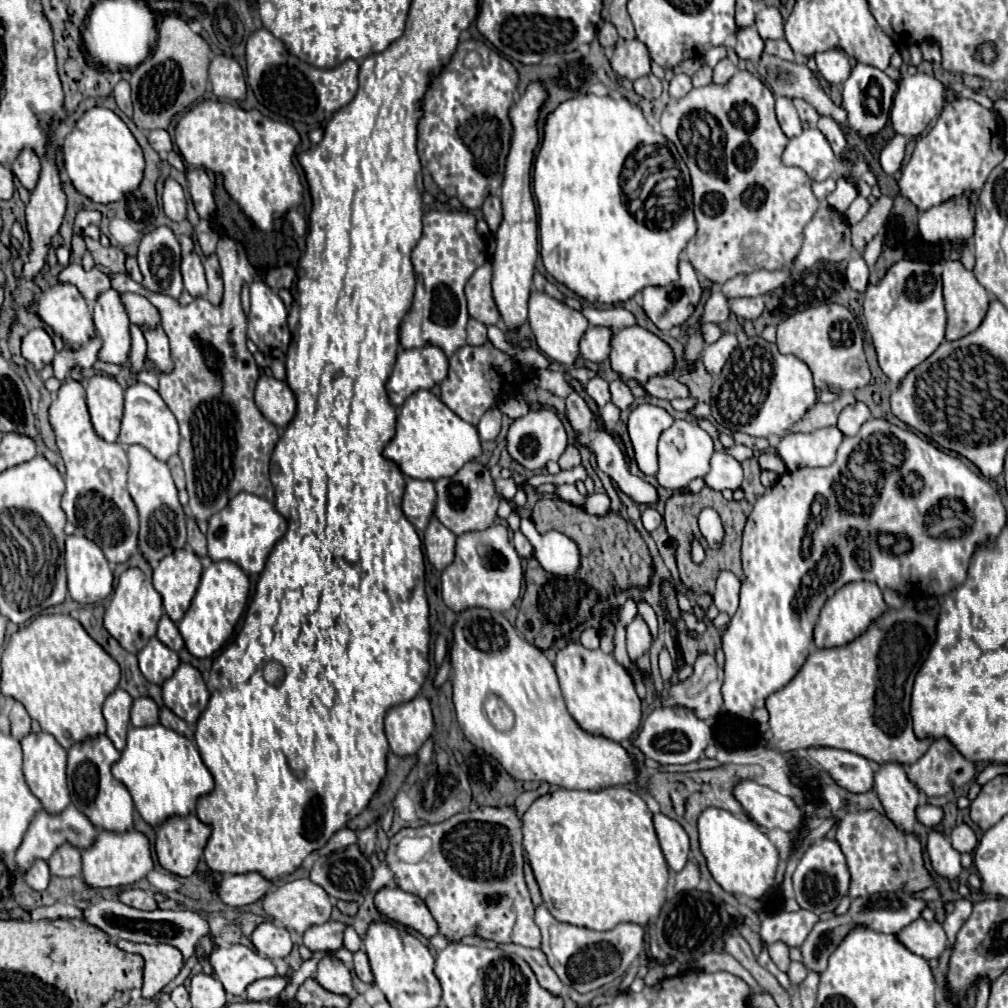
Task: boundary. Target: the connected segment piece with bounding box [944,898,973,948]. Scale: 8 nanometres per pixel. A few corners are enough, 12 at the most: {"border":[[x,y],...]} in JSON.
{"border":[[961,898],[946,916],[948,946],[954,948],[956,932],[968,920],[973,903]]}

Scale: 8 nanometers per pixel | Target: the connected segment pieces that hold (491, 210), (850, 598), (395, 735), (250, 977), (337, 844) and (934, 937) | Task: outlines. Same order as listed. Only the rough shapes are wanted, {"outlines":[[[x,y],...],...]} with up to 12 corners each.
{"outlines":[[[488,196],[482,204],[484,218],[492,232],[502,220],[498,196]],[[850,582],[826,600],[818,648],[846,646],[886,610],[872,582]],[[418,694],[390,708],[384,726],[394,754],[416,754],[434,730]],[[216,944],[208,960],[240,996],[276,976],[272,960],[242,944]],[[342,828],[318,854],[328,854],[358,842],[352,828]],[[916,920],[898,932],[914,954],[932,960],[946,950],[938,922]]]}

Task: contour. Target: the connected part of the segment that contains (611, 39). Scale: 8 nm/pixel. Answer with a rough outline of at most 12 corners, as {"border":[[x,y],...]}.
{"border":[[612,22],[598,28],[598,40],[604,48],[616,44],[618,32]]}

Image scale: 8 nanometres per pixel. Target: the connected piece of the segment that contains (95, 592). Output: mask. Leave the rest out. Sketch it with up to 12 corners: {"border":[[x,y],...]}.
{"border":[[86,536],[66,538],[70,596],[94,604],[112,592],[112,570]]}

